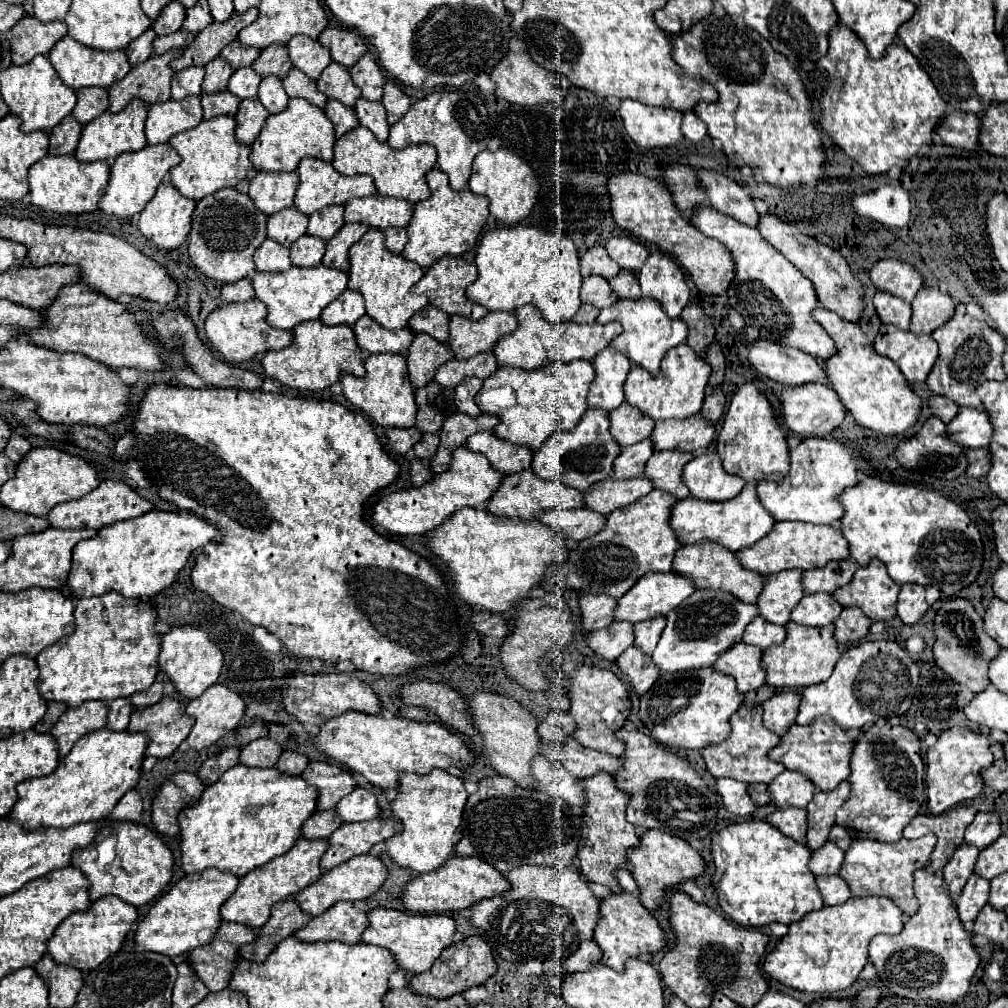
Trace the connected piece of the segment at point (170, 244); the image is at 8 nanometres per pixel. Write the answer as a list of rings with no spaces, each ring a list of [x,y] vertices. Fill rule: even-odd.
[[[165,177],[139,215],[139,231],[159,249],[177,249],[191,231],[195,201],[183,197]]]

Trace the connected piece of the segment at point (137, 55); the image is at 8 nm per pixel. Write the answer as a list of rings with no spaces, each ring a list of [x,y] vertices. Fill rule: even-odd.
[[[147,29],[141,37],[137,37],[135,41],[129,43],[129,47],[125,49],[127,57],[129,57],[129,65],[139,65],[141,61],[149,59],[151,57],[151,43],[155,39],[155,31],[153,29]]]

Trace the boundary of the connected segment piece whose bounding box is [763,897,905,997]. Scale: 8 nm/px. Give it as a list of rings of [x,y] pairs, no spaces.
[[[851,897],[843,905],[811,911],[801,921],[789,925],[789,933],[767,953],[763,971],[793,989],[825,997],[833,995],[857,979],[867,963],[869,941],[879,933],[899,933],[903,921],[903,913],[887,897]]]

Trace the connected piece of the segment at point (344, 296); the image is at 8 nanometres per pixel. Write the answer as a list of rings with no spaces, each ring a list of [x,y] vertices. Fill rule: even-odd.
[[[345,289],[339,295],[339,299],[335,299],[335,303],[329,303],[323,309],[319,319],[325,325],[353,325],[363,313],[365,313],[363,295],[359,291]]]

